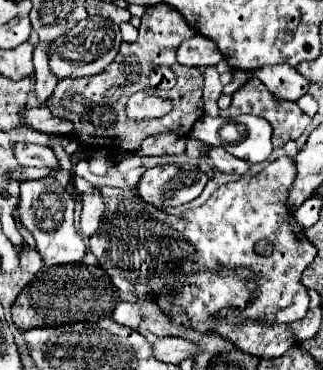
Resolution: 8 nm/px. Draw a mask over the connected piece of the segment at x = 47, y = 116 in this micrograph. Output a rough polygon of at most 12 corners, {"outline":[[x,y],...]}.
{"outline":[[45,106],[27,108],[23,120],[43,134],[71,134],[69,120],[53,116]]}

